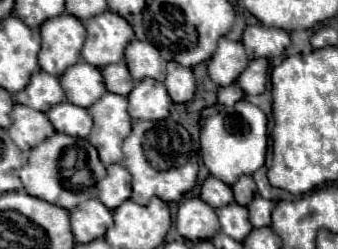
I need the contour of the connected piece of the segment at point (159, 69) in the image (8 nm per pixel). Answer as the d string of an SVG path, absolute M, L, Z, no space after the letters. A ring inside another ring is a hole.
M133 40L125 50L125 64L137 82L143 78L153 78L159 82L165 80L165 60L149 42Z

